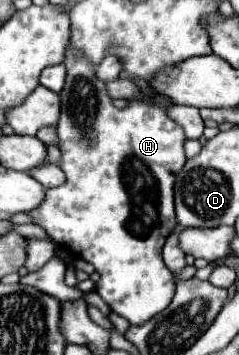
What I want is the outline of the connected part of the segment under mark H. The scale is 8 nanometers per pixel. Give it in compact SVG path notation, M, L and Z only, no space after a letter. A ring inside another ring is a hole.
M66 50L64 64L68 76L66 86L60 92L62 114L58 122L58 136L62 152L60 168L66 174L66 184L60 188L50 188L46 192L46 200L32 210L30 216L50 234L50 238L96 268L100 274L96 292L110 306L110 310L124 316L130 324L144 324L162 312L174 296L174 274L162 260L162 246L176 226L174 180L186 162L186 136L182 126L168 116L166 108L172 106L172 102L166 96L150 94L146 96L150 102L132 98L126 108L118 110L106 94L106 86L102 82L84 82L76 88L76 74L94 74L94 66L90 66L86 58L74 58L74 54Z

